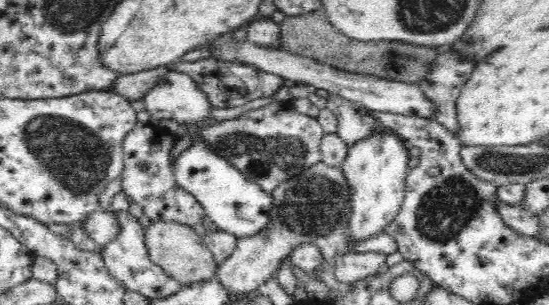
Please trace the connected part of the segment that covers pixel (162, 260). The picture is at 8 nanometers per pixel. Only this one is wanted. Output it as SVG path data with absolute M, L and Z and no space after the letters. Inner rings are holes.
M171 221L153 222L144 231L144 242L151 261L162 267L165 273L181 283L181 286L205 282L217 274L218 267L211 250L206 246L204 238L192 227Z

